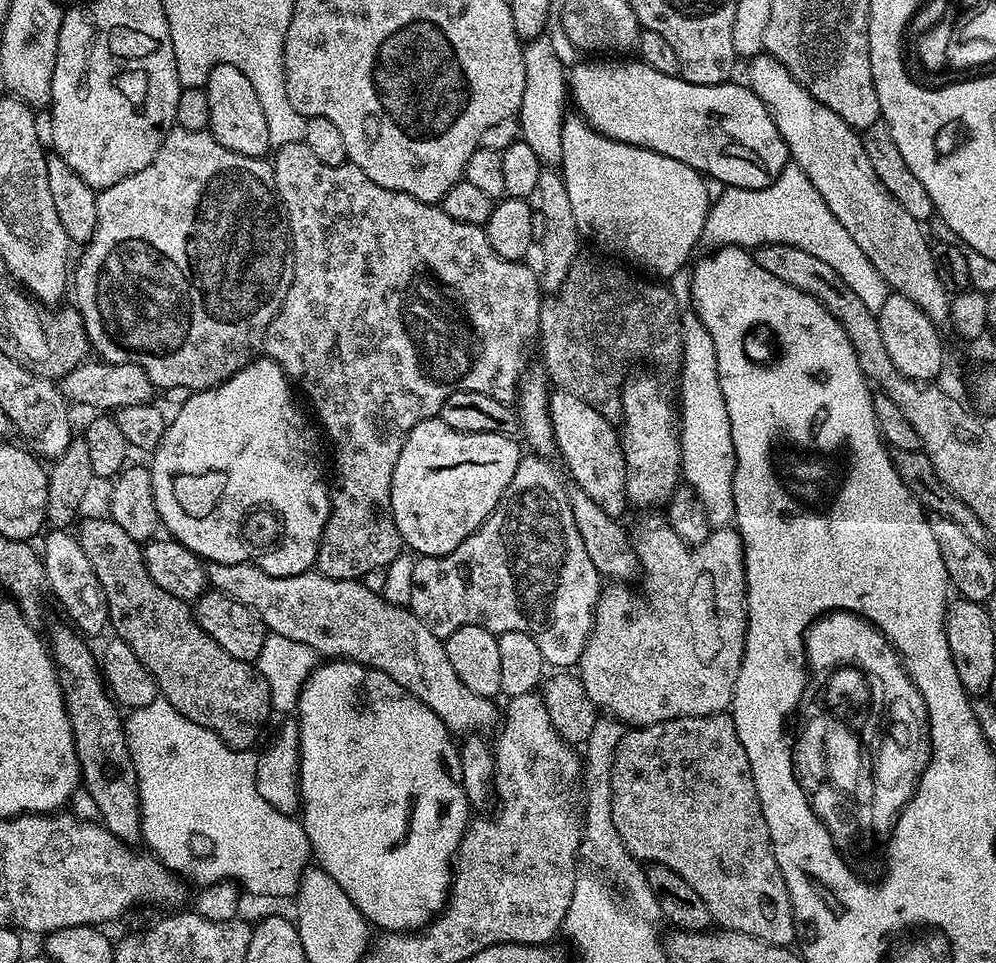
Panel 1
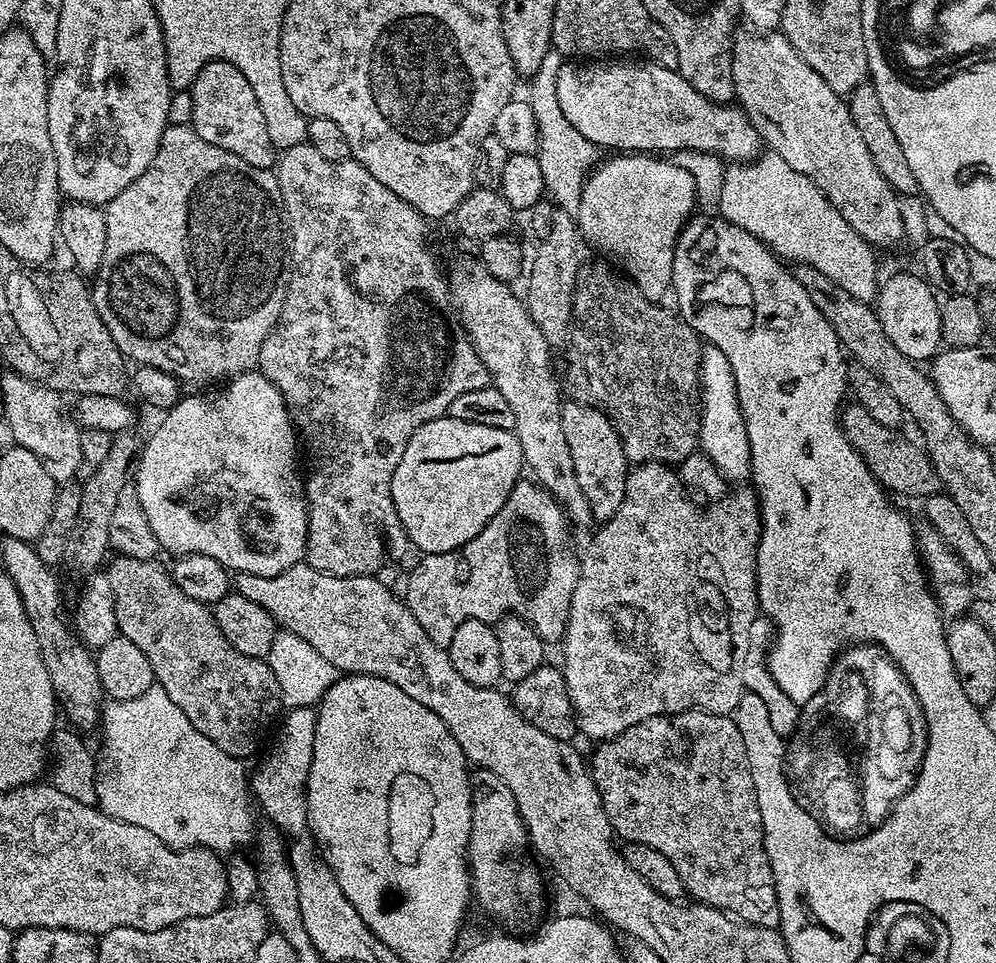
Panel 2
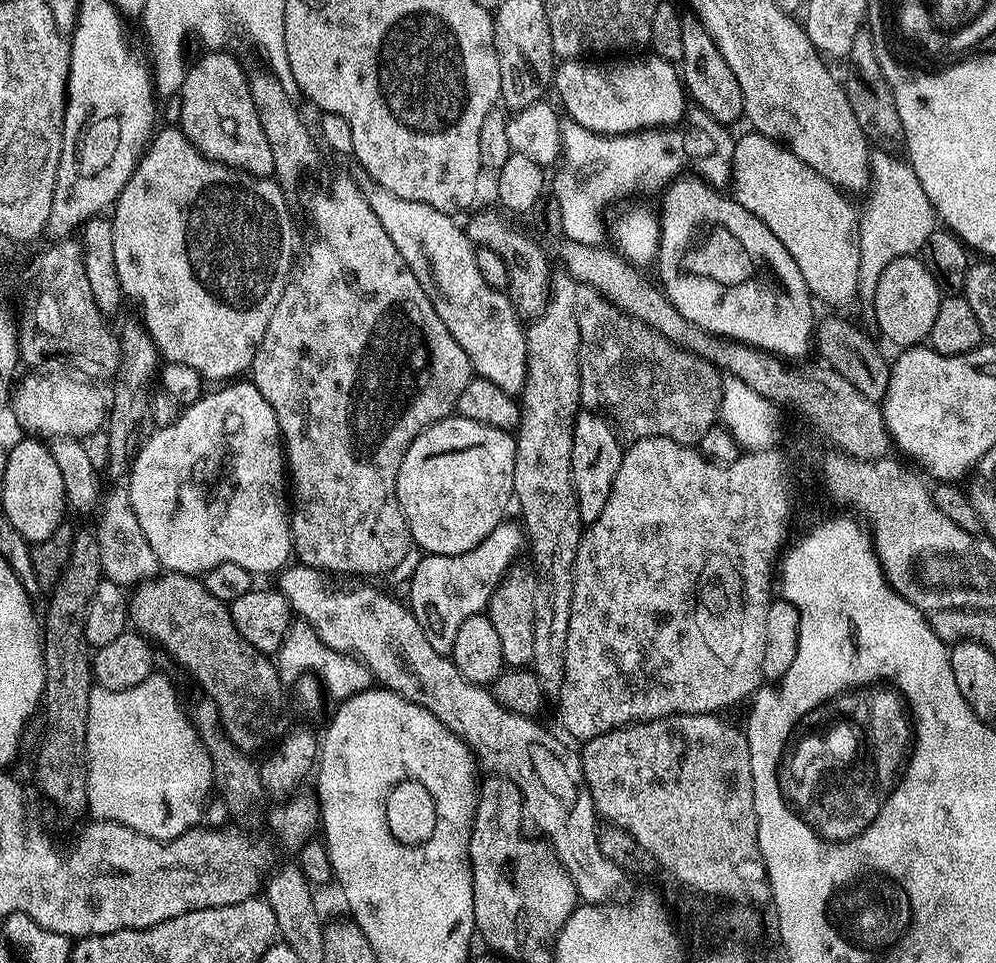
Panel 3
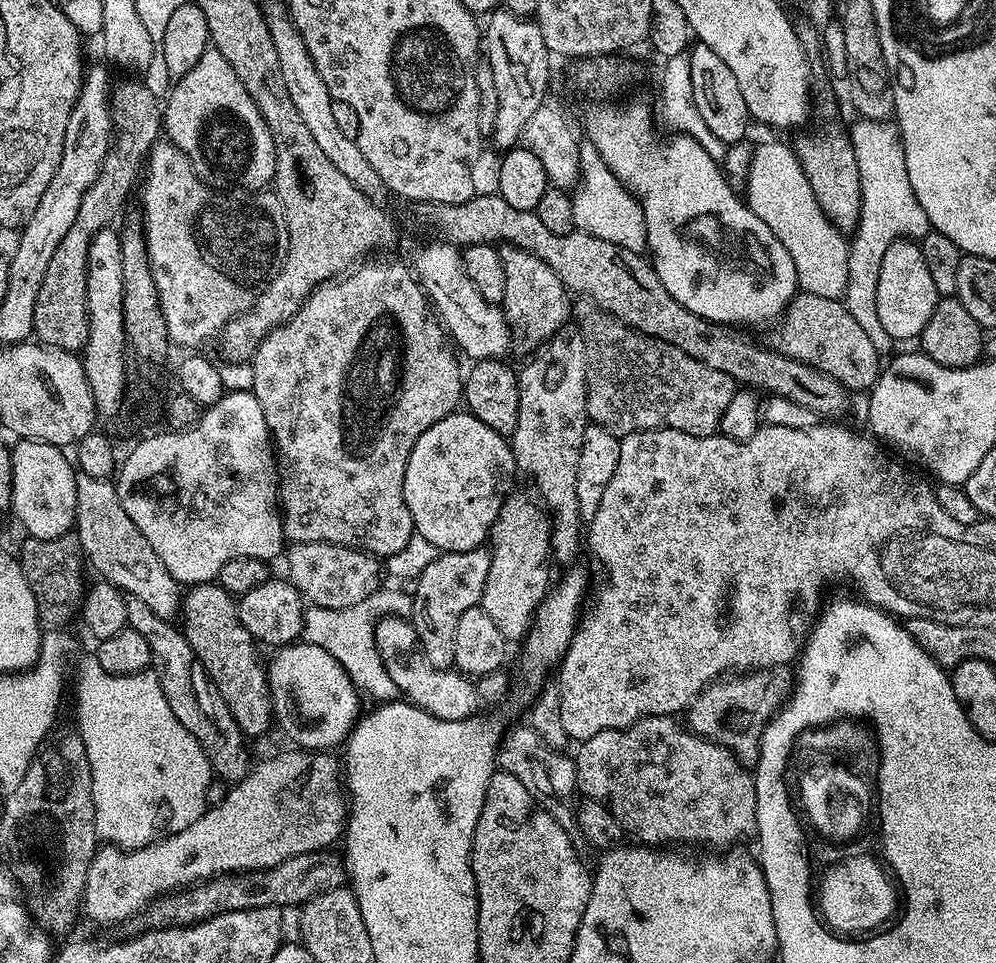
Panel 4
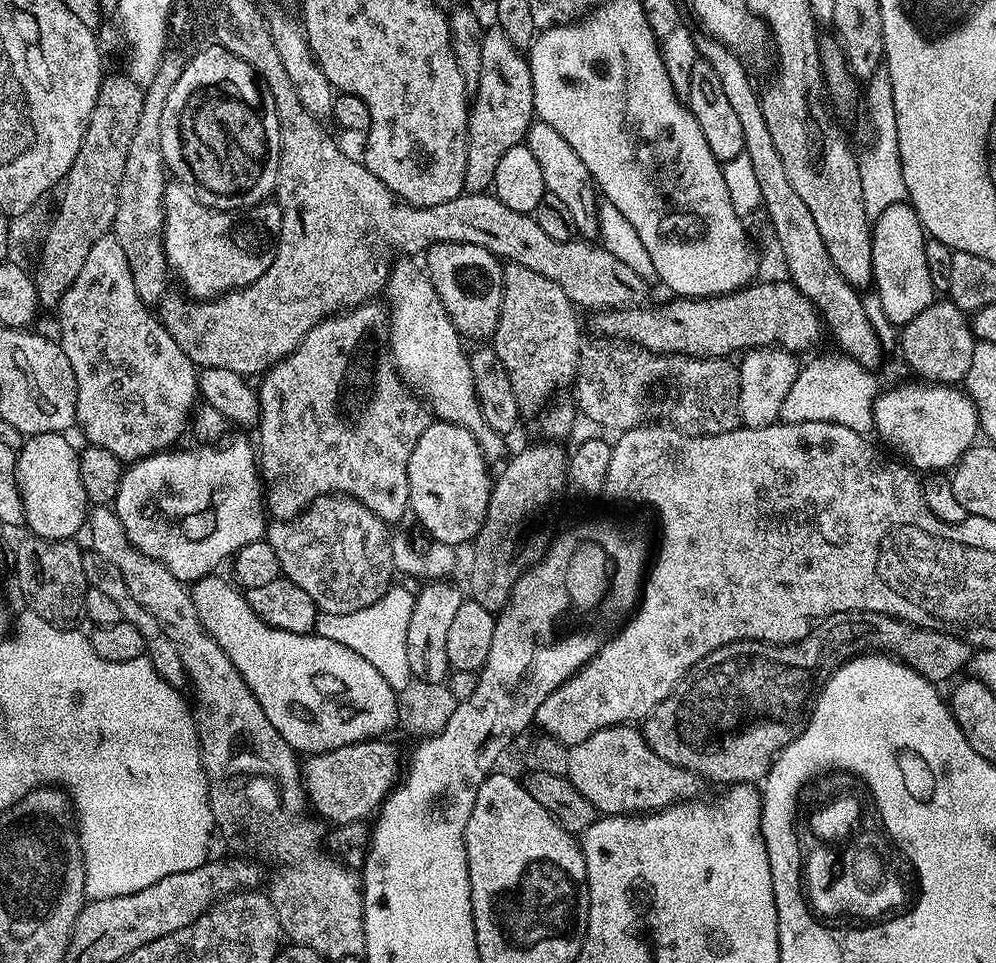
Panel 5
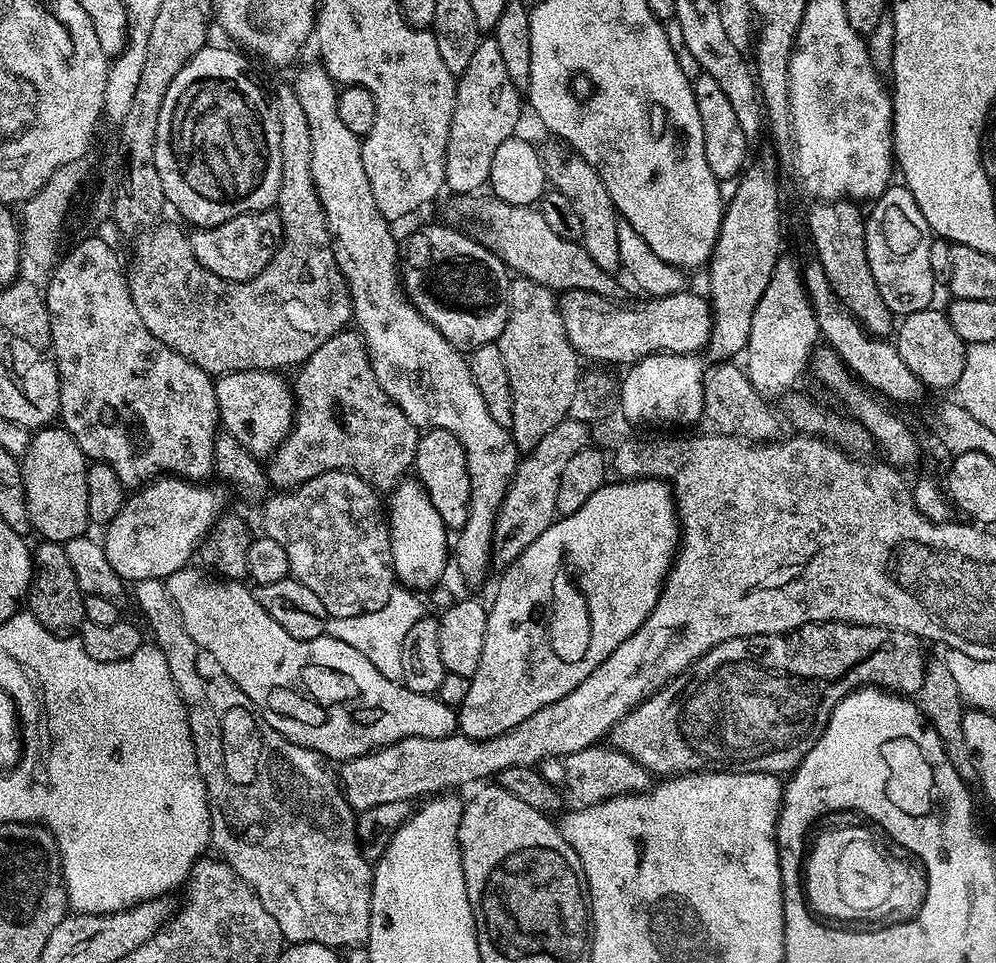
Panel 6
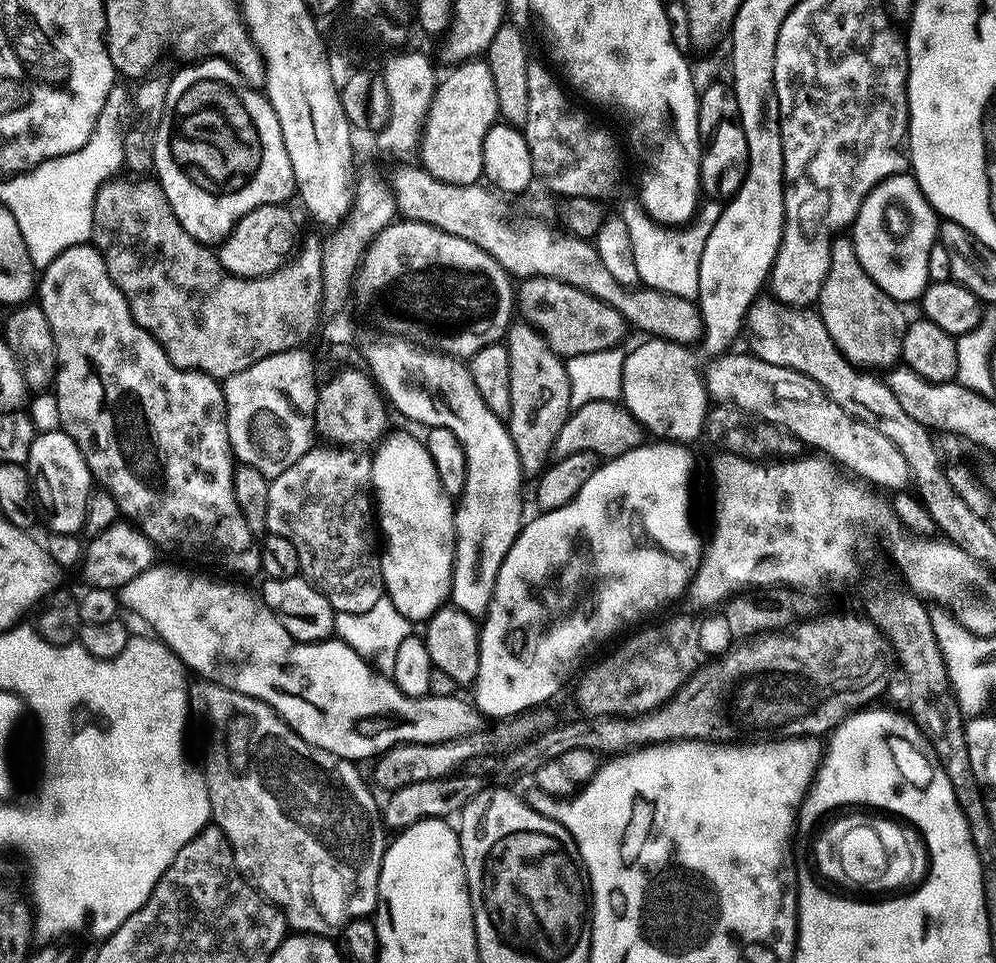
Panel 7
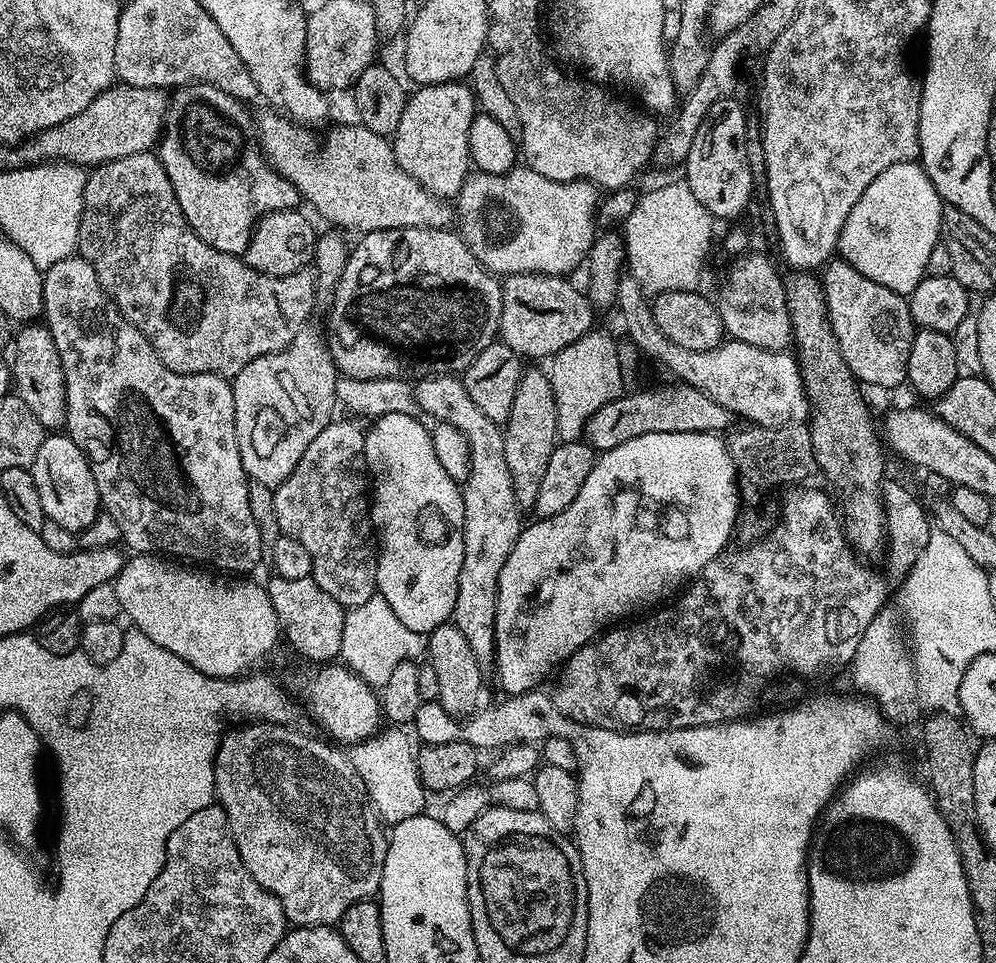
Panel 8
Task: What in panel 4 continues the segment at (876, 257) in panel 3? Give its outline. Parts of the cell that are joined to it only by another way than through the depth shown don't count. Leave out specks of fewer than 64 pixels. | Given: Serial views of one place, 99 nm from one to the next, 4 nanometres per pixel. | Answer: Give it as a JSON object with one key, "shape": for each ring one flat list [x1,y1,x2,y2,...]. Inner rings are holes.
{"shape":[[857,119,857,123,848,133,855,150,855,157,858,161,859,186,862,190,862,206,860,207,859,222,849,243,847,262,847,290,844,291,843,301,845,308,854,318,858,326,869,336,873,343,874,350,880,355,889,355,895,348,896,342,890,338,878,319,877,292,879,271,882,270,883,255,886,250,898,239,919,240,928,231,931,231,931,224,926,218,926,212,918,202,917,195,910,183,909,171,906,169,904,143,900,139,899,129,895,123,882,120]]}

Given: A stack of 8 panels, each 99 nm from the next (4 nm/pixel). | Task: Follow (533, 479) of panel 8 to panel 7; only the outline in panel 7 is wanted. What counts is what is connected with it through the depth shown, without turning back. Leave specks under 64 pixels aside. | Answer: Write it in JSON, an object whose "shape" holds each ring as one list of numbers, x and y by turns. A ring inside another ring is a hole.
{"shape":[[527,322,509,327,506,347,510,358,510,414,506,423,525,475,536,476,547,467,554,438,571,411,567,363,544,341,544,335]]}

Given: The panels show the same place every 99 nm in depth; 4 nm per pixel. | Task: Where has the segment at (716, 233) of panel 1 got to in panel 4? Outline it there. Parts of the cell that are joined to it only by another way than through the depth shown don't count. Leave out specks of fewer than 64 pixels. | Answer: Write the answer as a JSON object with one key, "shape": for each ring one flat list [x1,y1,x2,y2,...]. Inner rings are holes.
{"shape":[[778,141,769,144,755,145,755,152,749,164,746,183,746,203,748,209,770,230,774,230,774,238,786,246,786,254,794,262,797,285,810,294,818,294,822,298,840,300,847,290,847,262,849,237,840,232,826,218,818,198,814,198,814,190,798,162,795,151]]}

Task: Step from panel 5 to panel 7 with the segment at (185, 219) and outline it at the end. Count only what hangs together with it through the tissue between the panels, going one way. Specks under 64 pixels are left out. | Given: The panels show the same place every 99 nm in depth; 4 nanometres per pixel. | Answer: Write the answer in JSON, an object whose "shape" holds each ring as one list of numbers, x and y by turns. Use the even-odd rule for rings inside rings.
{"shape":[[283,203,267,204,250,210,232,225,231,234,218,245,218,264,229,276,265,276,278,270,282,258,291,257,297,248,296,220,291,210]]}

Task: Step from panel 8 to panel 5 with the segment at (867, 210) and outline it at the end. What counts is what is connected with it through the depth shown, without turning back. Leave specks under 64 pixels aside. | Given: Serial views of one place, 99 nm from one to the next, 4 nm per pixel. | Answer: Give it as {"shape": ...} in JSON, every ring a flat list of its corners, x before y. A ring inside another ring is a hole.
{"shape":[[911,203,887,206,872,225,872,284,881,299,886,318,895,326,903,326,918,318,934,299,930,273,926,271,926,233]]}

